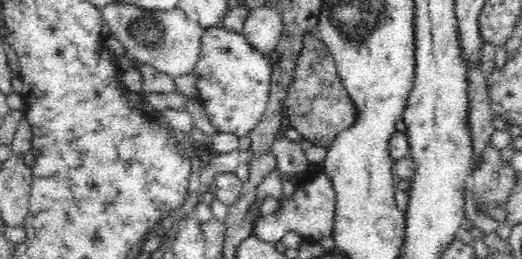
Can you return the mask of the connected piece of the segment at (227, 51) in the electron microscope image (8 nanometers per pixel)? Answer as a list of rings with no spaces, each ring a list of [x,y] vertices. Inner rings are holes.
[[[223,26],[204,29],[202,43],[202,57],[193,72],[197,77],[198,98],[218,132],[247,135],[266,113],[271,64],[252,49],[243,33]]]

